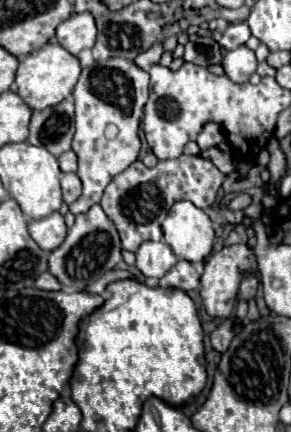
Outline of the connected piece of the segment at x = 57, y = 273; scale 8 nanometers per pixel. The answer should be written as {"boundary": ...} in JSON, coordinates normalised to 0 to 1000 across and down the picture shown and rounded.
{"boundary":[[[313,475],[306,488],[258,502],[258,521],[237,530],[210,572],[168,586],[168,632],[230,664],[285,674],[306,655],[381,627],[416,604],[416,558],[388,512],[340,475]]]}

